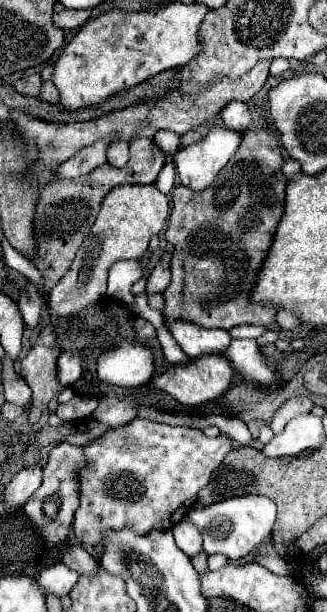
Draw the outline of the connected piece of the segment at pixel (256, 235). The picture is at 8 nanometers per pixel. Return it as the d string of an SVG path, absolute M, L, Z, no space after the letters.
M255 128L243 134L239 150L219 172L215 184L201 192L187 186L173 190L173 210L165 232L165 238L175 248L171 284L163 292L163 318L167 322L185 320L223 330L241 324L275 324L279 308L253 302L251 292L285 212L287 178L281 170L283 162L277 132Z

